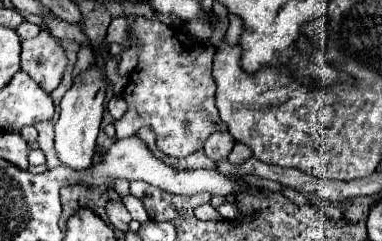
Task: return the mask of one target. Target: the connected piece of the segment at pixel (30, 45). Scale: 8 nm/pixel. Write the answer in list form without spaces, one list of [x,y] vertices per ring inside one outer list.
[[[42,30],[36,38],[22,42],[22,70],[48,94],[60,86],[66,66],[66,52],[52,32]]]

